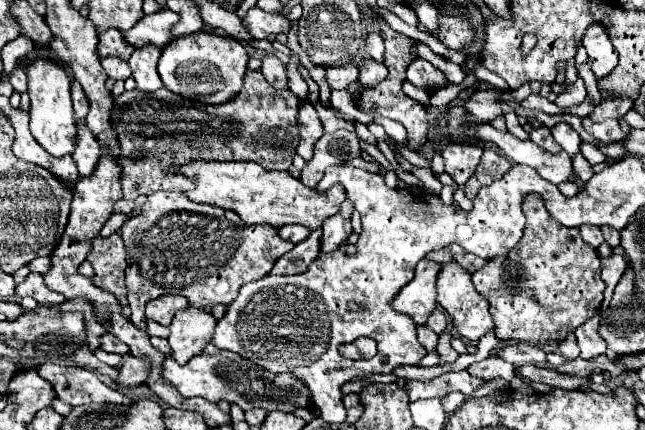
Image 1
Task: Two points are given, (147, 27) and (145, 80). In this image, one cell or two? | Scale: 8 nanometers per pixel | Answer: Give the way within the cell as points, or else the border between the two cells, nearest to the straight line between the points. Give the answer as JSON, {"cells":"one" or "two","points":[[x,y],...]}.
{"cells":"two","points":[[135,49],[139,48],[140,46],[145,46],[146,44],[155,44],[156,46],[163,48]]}

